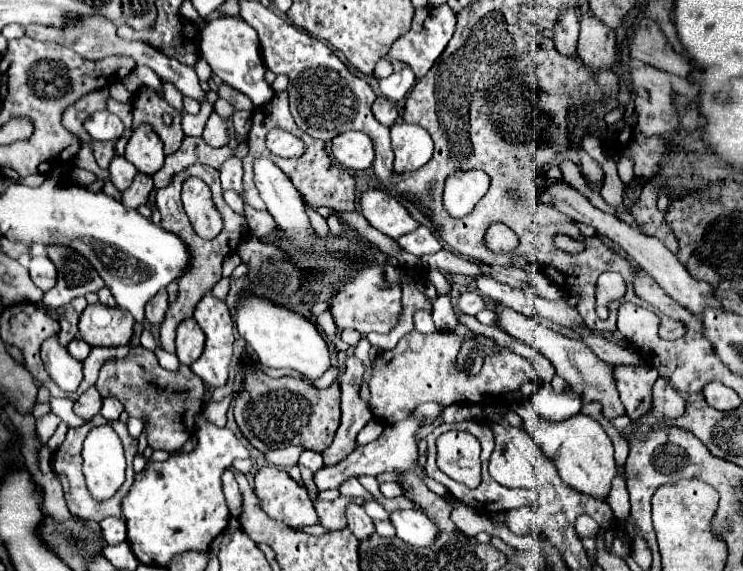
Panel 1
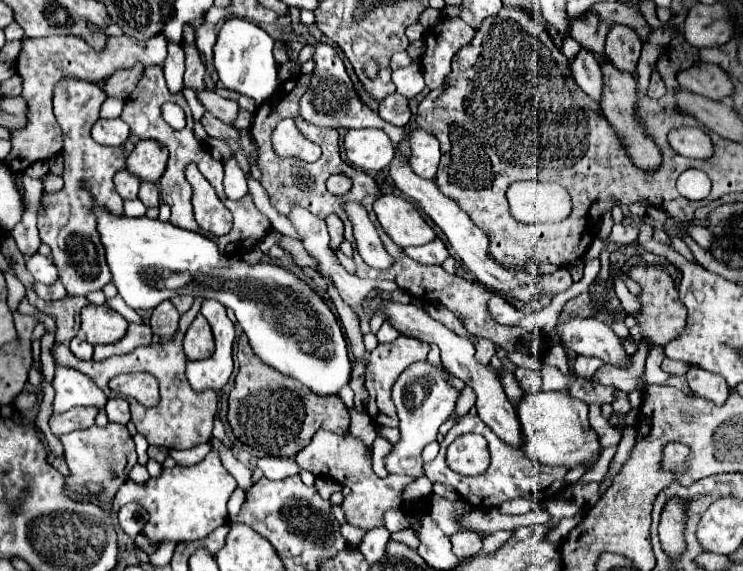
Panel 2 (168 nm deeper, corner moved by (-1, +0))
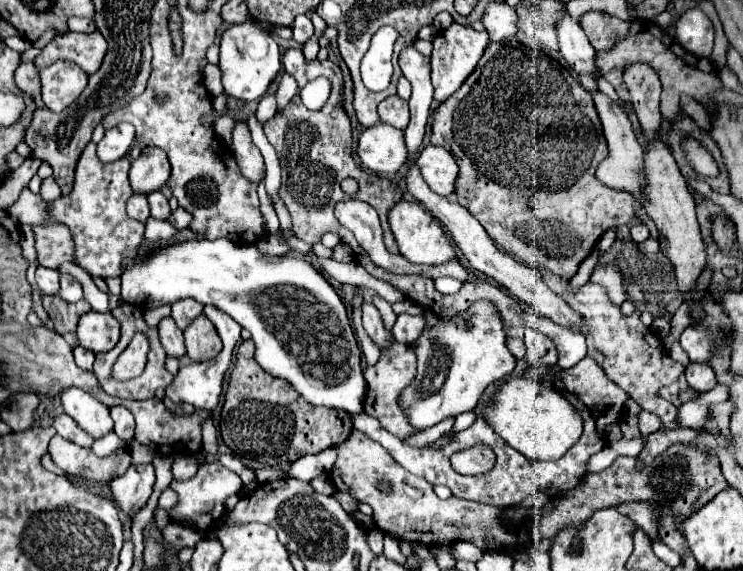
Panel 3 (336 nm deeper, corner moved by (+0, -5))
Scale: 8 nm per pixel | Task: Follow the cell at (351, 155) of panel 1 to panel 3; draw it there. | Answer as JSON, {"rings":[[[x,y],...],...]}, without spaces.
{"rings":[[[383,122],[365,128],[357,142],[357,156],[363,168],[371,170],[373,174],[395,174],[407,158],[403,132]]]}

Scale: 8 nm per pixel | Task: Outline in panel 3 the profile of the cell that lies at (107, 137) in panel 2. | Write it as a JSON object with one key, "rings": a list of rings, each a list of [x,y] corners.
{"rings":[[[117,124],[109,130],[105,130],[105,136],[103,140],[97,144],[97,156],[103,160],[103,162],[113,162],[113,160],[119,160],[123,158],[131,144],[135,140],[135,130],[133,126],[129,124]]]}

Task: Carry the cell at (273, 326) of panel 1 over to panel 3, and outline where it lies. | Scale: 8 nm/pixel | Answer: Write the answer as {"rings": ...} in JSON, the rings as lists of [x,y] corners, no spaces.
{"rings":[[[225,238],[219,240],[183,240],[183,242],[175,242],[175,244],[167,244],[161,248],[155,248],[153,252],[147,254],[137,254],[137,256],[125,256],[123,258],[123,272],[121,272],[121,298],[123,302],[129,302],[133,306],[155,306],[155,304],[173,304],[177,300],[185,300],[185,298],[193,298],[201,304],[211,304],[219,310],[223,310],[225,314],[229,314],[237,324],[241,324],[243,328],[247,328],[251,332],[251,338],[255,342],[255,360],[257,364],[269,372],[271,376],[283,378],[287,380],[305,400],[309,400],[309,404],[313,406],[327,406],[327,408],[339,408],[339,410],[347,410],[349,414],[357,414],[363,410],[363,400],[365,400],[365,378],[361,372],[361,350],[359,344],[355,340],[355,332],[351,328],[351,322],[347,318],[347,310],[341,302],[341,298],[337,296],[337,292],[333,290],[333,286],[313,268],[311,262],[303,260],[301,256],[295,254],[285,254],[285,256],[263,256],[259,254],[259,250],[255,246],[237,246]]]}

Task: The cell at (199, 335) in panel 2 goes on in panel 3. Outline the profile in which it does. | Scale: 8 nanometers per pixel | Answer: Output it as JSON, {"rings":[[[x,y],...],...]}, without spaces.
{"rings":[[[203,314],[185,328],[185,350],[187,356],[195,362],[215,358],[221,352],[221,338]]]}

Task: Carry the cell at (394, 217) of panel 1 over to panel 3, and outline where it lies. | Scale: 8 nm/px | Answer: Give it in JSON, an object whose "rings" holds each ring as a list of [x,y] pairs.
{"rings":[[[397,202],[389,214],[389,226],[391,232],[395,236],[395,242],[399,246],[399,254],[405,256],[409,262],[417,262],[417,264],[441,264],[447,262],[451,258],[455,258],[455,248],[451,246],[451,242],[447,240],[447,236],[443,234],[441,224],[419,204],[413,202]]]}

